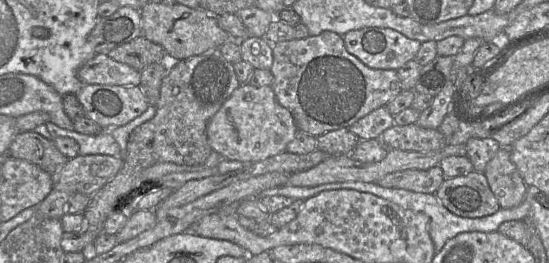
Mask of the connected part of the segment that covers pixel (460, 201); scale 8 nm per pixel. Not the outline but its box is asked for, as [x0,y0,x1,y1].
[435,170,500,218]

